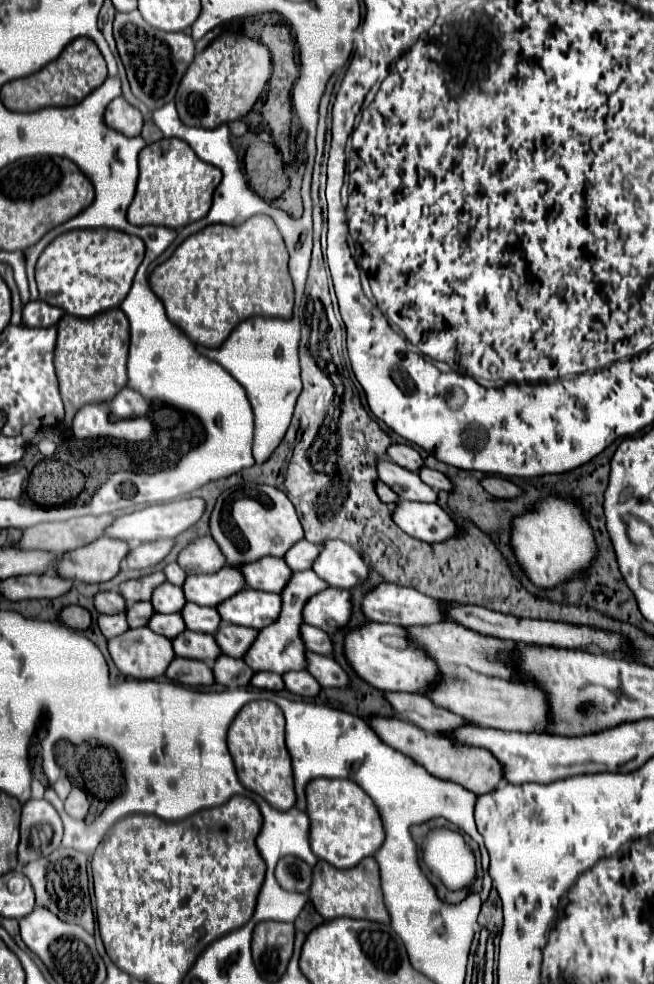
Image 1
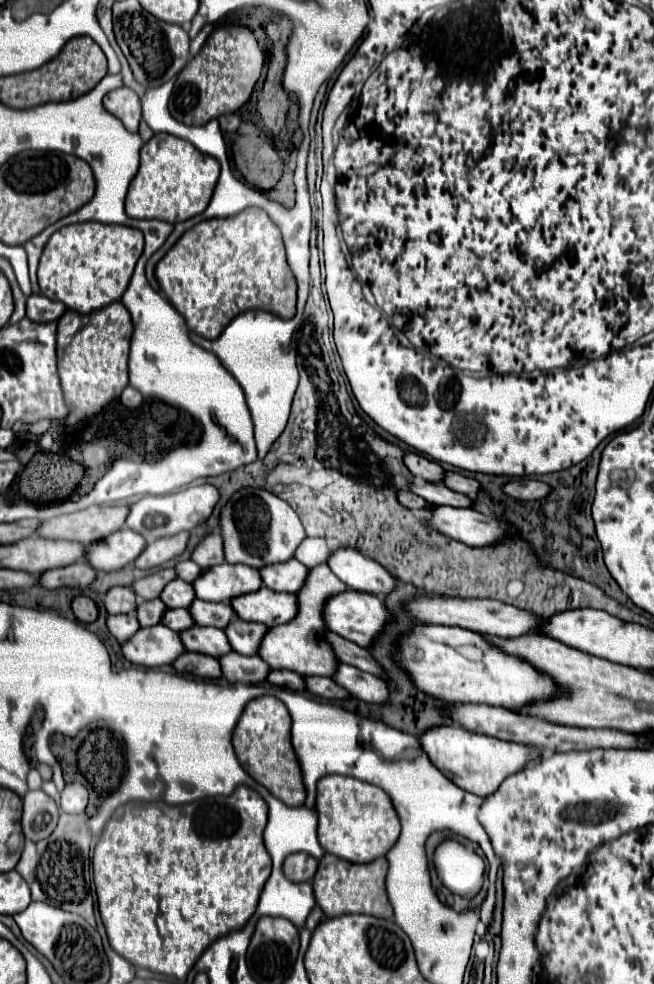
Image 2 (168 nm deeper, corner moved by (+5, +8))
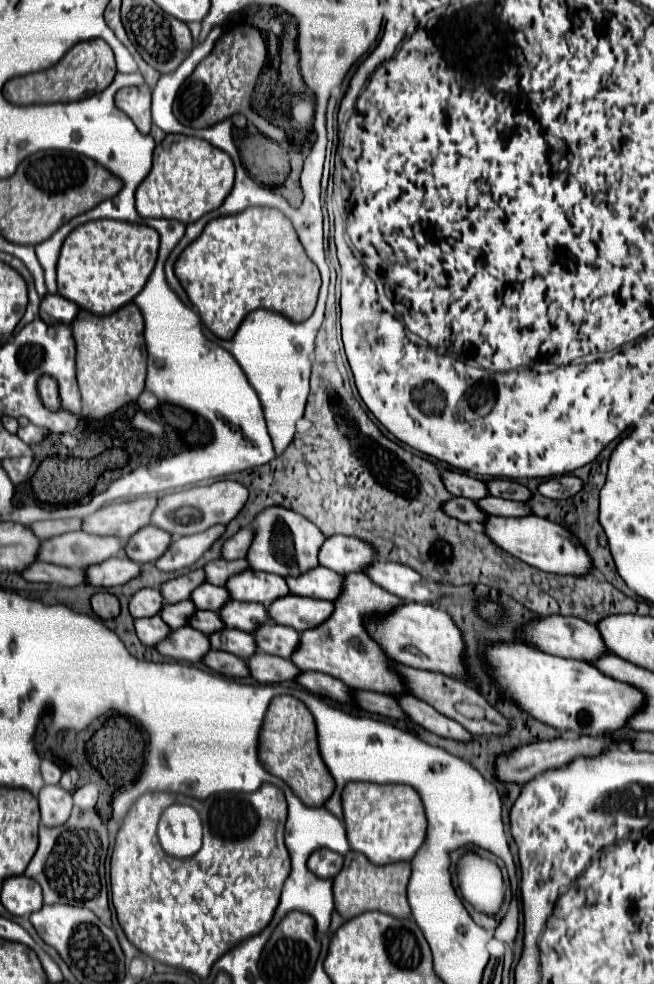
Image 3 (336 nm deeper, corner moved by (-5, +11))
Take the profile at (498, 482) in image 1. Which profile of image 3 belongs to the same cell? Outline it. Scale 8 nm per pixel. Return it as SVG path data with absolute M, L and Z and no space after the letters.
M562 475L556 479L548 479L538 487L538 491L550 499L568 499L580 489L582 489L582 483L574 475Z

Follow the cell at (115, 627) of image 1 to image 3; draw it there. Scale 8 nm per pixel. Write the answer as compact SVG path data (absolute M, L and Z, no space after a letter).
M160 615L150 617L150 619L136 619L134 625L136 625L136 635L138 635L138 639L140 639L144 645L148 645L148 647L158 645L158 643L168 635L168 631L172 633L172 629L162 621Z

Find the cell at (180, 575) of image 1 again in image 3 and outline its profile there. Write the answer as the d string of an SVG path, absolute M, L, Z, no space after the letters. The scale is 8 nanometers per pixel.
M218 559L218 561L212 561L204 567L206 571L206 577L212 585L226 585L226 581L236 575L236 573L242 573L250 569L248 561L242 559L242 561L226 561L226 559Z

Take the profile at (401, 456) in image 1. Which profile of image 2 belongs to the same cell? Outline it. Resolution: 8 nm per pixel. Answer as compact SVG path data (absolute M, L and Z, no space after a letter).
M406 452L404 454L404 464L406 468L418 478L426 482L442 482L442 466L434 460L428 460L426 456L420 456L416 452Z

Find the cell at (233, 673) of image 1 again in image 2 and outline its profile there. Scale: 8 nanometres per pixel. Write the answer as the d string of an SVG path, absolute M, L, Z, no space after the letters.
M228 652L228 656L220 656L218 660L222 666L222 676L232 684L258 684L264 682L266 674L270 672L270 666L258 656L242 656L238 652Z

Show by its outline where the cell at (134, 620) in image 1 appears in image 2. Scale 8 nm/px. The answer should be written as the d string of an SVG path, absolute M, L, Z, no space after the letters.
M150 600L150 602L138 604L136 616L138 616L140 626L154 626L154 624L158 624L164 610L166 610L166 606L162 604L162 600Z

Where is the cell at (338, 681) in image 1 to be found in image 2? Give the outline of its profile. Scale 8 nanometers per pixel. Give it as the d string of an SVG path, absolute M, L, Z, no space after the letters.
M338 664L332 680L344 688L350 696L354 698L360 698L364 702L386 702L388 700L388 688L384 684L382 678L374 676L374 674L368 674L368 672L362 672L354 666L346 666L346 664Z

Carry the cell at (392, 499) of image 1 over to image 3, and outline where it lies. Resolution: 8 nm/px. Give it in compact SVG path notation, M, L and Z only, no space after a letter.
M454 497L452 501L448 501L446 505L444 505L444 511L450 515L450 517L454 517L454 519L458 519L458 521L466 521L466 523L486 523L486 519L488 519L488 513L484 513L484 509L480 509L474 501L468 501L468 499L464 499L464 497Z

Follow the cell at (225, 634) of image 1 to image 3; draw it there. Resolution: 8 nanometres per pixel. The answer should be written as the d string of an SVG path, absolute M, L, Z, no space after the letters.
M274 621L260 625L254 631L254 637L256 637L256 645L260 651L270 653L270 655L278 655L278 657L286 657L286 659L300 645L300 633L298 631L284 627L284 625L278 625Z

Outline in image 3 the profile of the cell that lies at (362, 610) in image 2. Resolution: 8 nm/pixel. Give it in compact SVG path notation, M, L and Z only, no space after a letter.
M406 603L382 619L368 619L368 633L396 661L424 671L436 671L448 677L468 681L464 665L464 639L448 611L428 603Z

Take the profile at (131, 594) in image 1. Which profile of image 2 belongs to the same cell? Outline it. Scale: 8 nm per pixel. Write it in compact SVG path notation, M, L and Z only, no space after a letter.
M164 568L164 570L160 570L160 572L154 572L154 574L150 574L150 576L144 576L144 578L136 580L136 582L132 584L132 590L134 590L134 594L136 594L138 598L142 598L142 600L154 600L154 598L160 596L162 588L164 588L170 580L174 580L174 578L176 578L174 568Z

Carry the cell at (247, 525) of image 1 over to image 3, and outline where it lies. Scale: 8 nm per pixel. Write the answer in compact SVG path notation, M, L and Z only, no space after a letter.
M268 507L256 517L256 535L246 559L256 571L274 573L280 577L300 577L320 565L318 551L324 541L326 537L322 531L302 515L284 507Z

